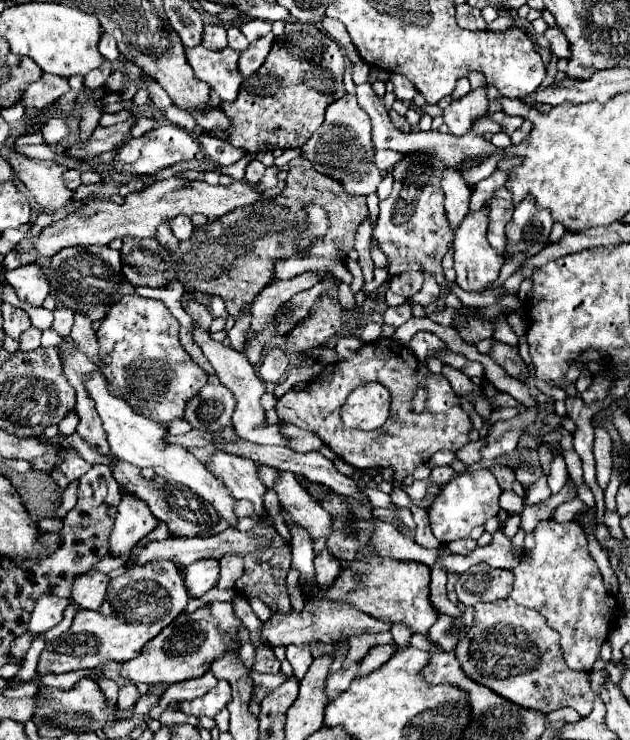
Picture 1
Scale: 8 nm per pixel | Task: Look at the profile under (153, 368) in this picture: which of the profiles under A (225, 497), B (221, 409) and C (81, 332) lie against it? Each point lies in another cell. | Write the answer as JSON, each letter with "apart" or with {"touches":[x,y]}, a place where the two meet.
{"A":{"touches":[110,392]},"B":{"touches":[193,396]},"C":{"touches":[97,350]}}

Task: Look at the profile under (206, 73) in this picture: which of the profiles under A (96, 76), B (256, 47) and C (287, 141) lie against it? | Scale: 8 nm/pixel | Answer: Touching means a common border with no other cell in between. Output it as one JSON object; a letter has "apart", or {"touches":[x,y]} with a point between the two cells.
{"A":"apart","B":{"touches":[238,67]},"C":{"touches":[237,94]}}

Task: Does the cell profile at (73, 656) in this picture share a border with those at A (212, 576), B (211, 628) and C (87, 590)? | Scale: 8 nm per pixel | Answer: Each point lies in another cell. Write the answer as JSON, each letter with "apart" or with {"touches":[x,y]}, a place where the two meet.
{"A":{"touches":[184,586]},"B":{"touches":[148,642]},"C":{"touches":[101,603]}}

